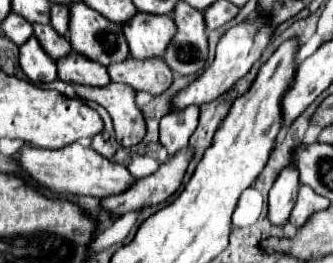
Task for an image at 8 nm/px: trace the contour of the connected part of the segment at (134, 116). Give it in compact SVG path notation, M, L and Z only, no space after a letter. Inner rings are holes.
M114 82L108 84L108 88L78 88L78 84L74 88L82 100L92 100L108 110L108 114L112 116L112 122L114 122L116 138L122 146L136 146L138 142L142 142L142 138L146 136L146 120L144 120L140 106L136 106L134 88L130 88L128 84L114 84Z

